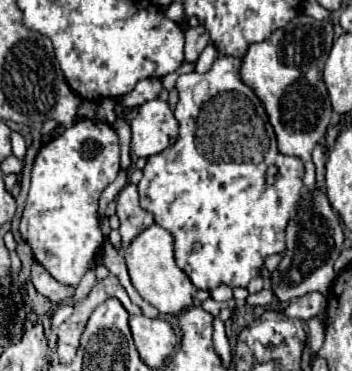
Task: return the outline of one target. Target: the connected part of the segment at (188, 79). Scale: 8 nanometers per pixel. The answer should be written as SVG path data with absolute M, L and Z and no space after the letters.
M219 57L211 71L193 71L177 79L177 141L147 159L143 179L139 181L141 209L153 213L155 223L173 235L177 267L187 273L197 289L205 291L213 291L221 283L229 287L247 287L251 279L261 277L263 263L269 255L285 251L285 229L299 209L305 175L299 157L279 153L267 113L257 95L239 79L239 67L241 59Z

